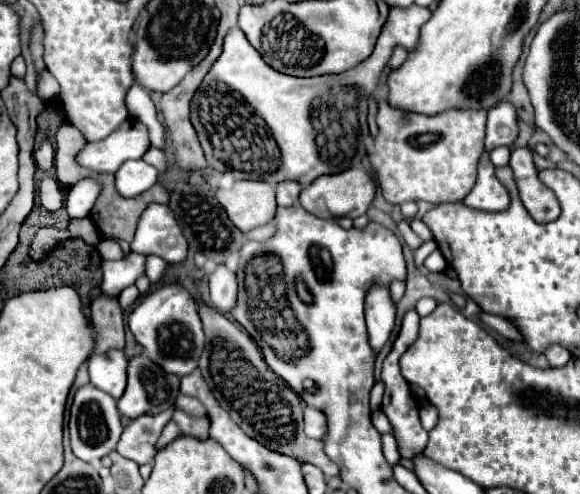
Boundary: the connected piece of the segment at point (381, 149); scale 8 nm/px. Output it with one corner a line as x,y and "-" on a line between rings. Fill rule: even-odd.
383,99
377,113
377,135
369,149
369,163
383,199
401,205
405,201
429,201
429,203
457,203
461,201
477,181
477,161
483,151
487,111
445,111
443,115
415,115
393,109

